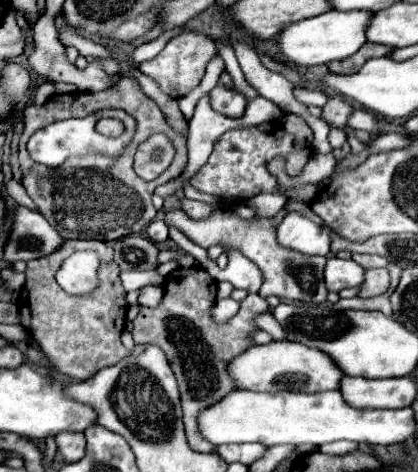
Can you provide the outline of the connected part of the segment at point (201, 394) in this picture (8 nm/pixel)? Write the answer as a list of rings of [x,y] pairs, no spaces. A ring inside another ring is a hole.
[[[197,267],[175,269],[165,277],[163,289],[165,295],[161,303],[157,307],[141,307],[139,315],[135,317],[131,331],[133,341],[137,345],[153,343],[165,351],[171,369],[179,381],[187,443],[193,451],[209,453],[215,447],[197,437],[197,409],[215,405],[217,401],[221,401],[221,397],[225,397],[225,393],[231,393],[235,389],[233,381],[229,381],[229,375],[225,373],[225,365],[235,355],[251,347],[247,337],[255,331],[253,317],[257,313],[269,311],[269,305],[263,297],[259,297],[259,294],[249,294],[242,301],[236,317],[225,325],[217,325],[211,319],[211,305],[217,293],[217,281],[205,269]]]

